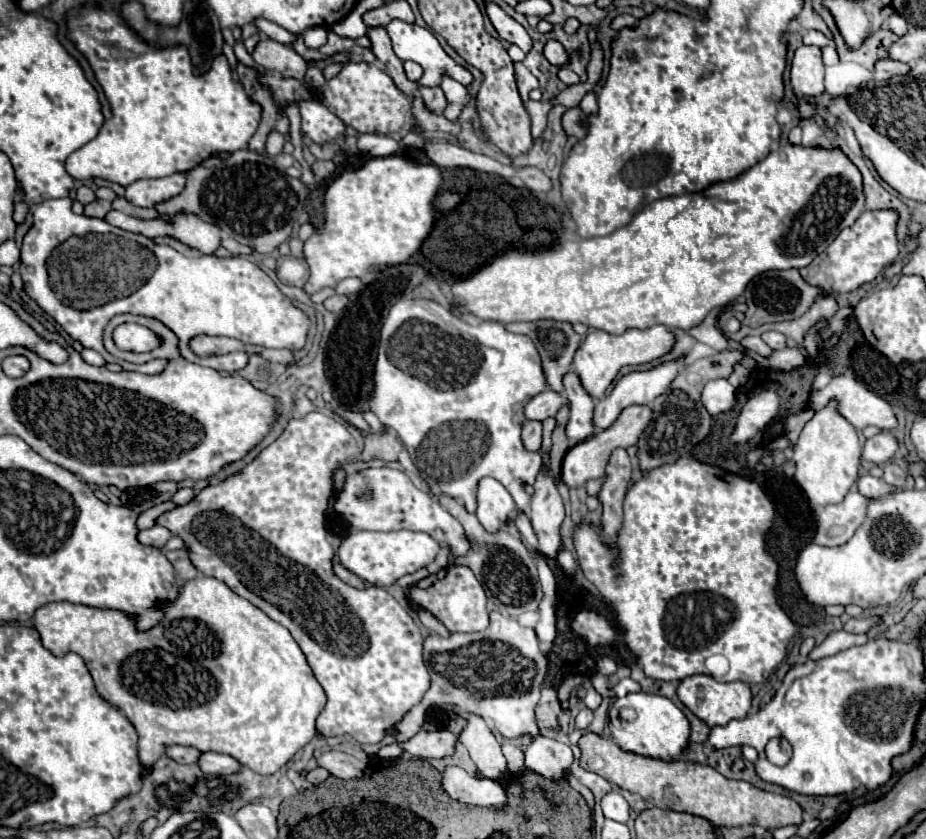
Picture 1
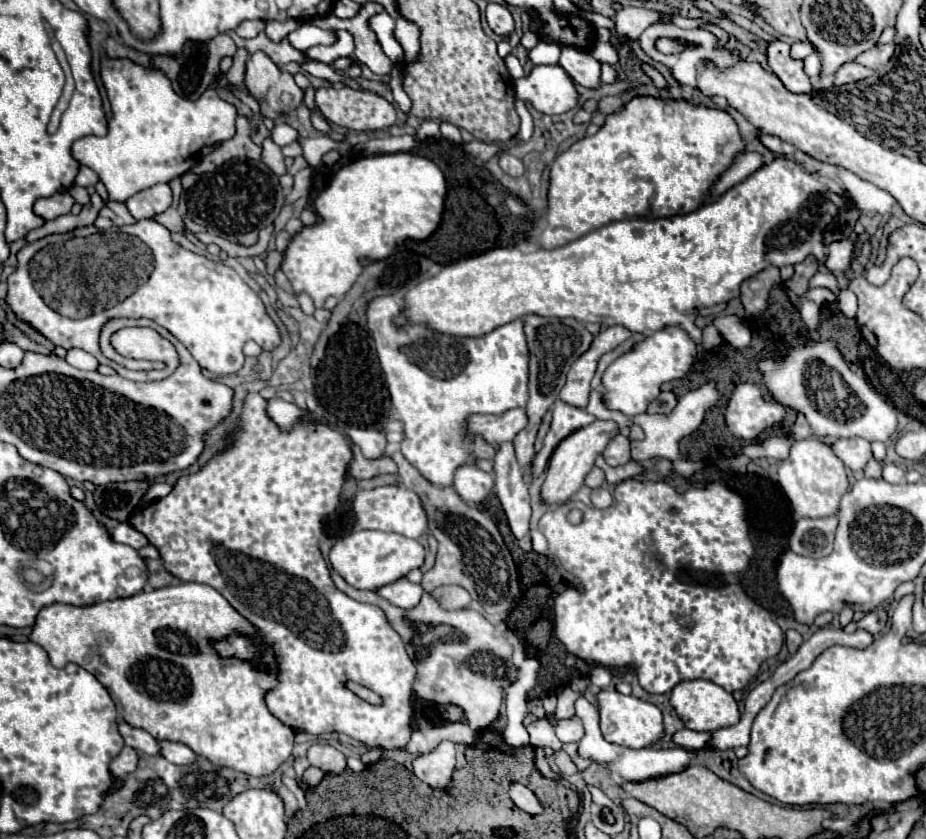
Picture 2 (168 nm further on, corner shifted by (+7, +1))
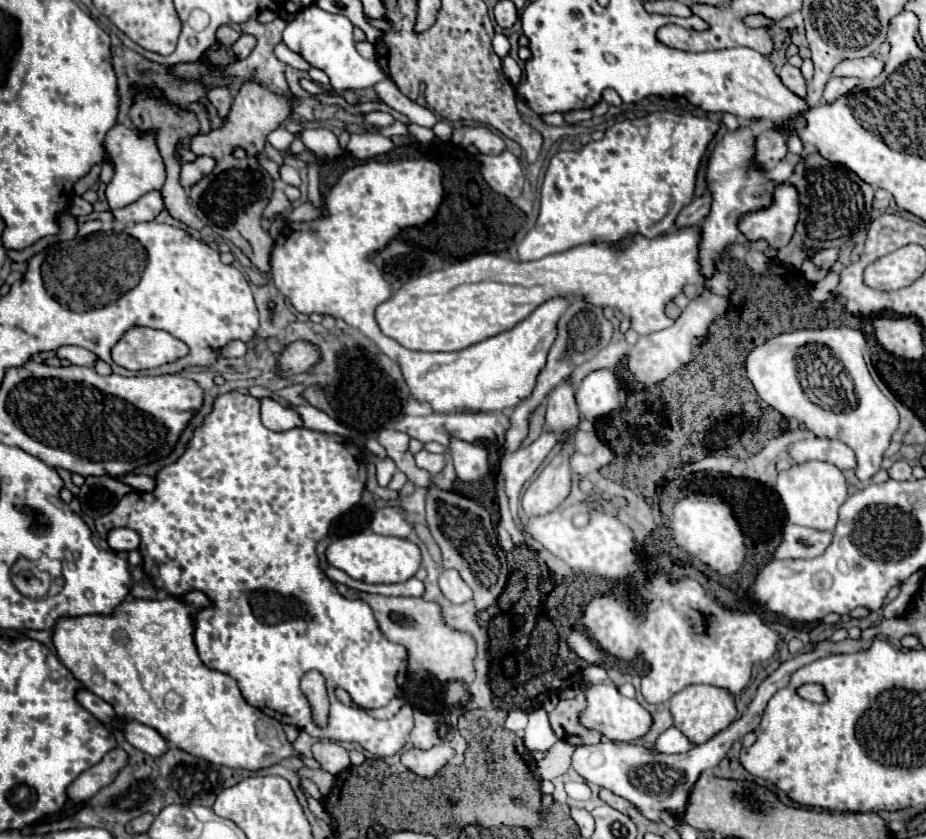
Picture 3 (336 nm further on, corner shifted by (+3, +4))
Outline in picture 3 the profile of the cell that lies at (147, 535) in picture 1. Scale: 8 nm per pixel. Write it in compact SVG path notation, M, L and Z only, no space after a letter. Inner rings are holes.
M111 529L107 543L115 551L129 553L139 547L139 537L137 537L137 533L133 533L133 529Z

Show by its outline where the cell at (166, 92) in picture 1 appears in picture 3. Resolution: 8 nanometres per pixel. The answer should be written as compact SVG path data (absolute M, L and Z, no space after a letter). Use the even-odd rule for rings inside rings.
M119 123L107 133L105 151L107 151L107 159L111 159L115 165L115 175L107 185L107 201L111 209L127 207L135 203L141 195L161 189L161 185L165 183L165 165L157 151L153 133L139 133Z

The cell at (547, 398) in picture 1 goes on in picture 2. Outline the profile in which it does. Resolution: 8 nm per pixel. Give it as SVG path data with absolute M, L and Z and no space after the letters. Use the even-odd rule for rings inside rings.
M511 408L497 416L475 414L469 418L469 434L481 434L485 440L501 444L513 440L525 428L527 420L525 408Z

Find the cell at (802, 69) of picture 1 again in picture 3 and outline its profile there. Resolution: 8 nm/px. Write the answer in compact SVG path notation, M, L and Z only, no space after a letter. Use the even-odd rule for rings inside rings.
M783 65L781 67L781 71L779 71L779 79L783 81L783 85L789 89L789 91L793 91L795 95L799 95L799 97L805 97L805 93L807 93L807 85L805 85L805 79L803 79L803 75L801 75L801 71L797 69L797 67L793 67L793 65Z

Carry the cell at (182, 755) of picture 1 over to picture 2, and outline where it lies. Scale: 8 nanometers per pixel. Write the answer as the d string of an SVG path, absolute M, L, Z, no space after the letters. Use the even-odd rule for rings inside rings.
M119 718L119 732L121 732L121 736L123 736L127 746L131 746L131 748L135 748L139 752L145 752L149 756L157 756L159 754L159 744L149 732L133 728L127 722L123 722L121 718Z

